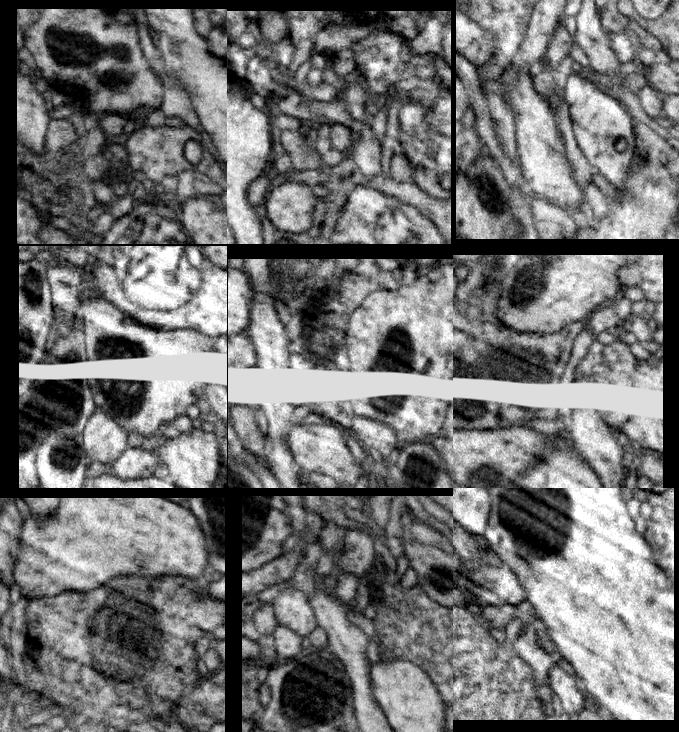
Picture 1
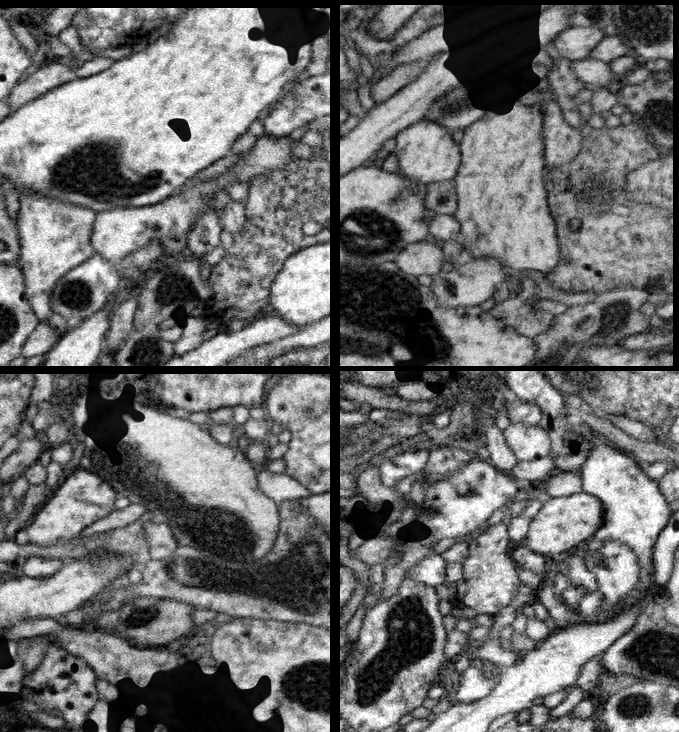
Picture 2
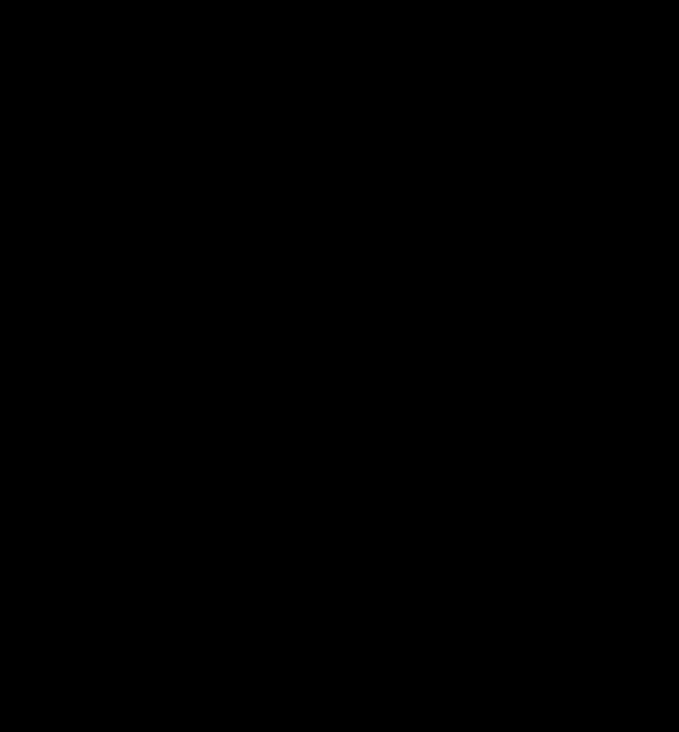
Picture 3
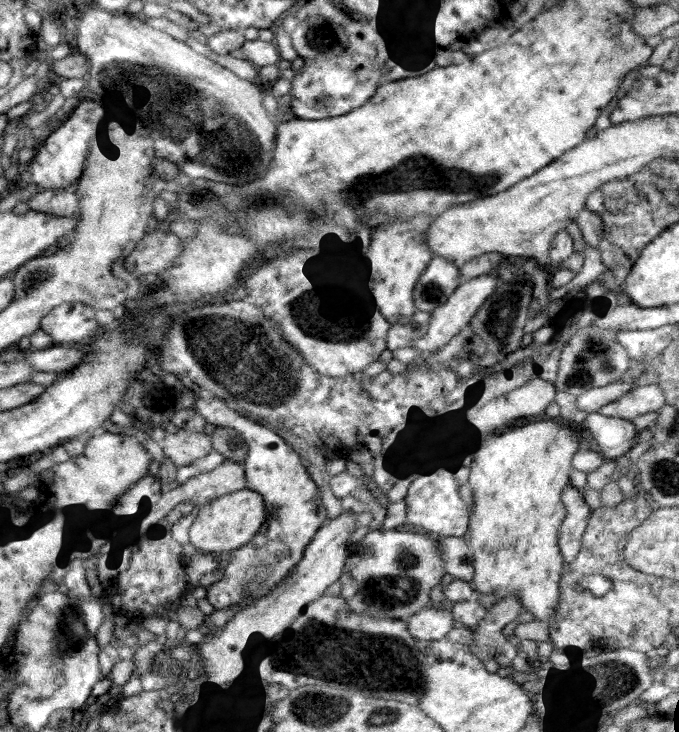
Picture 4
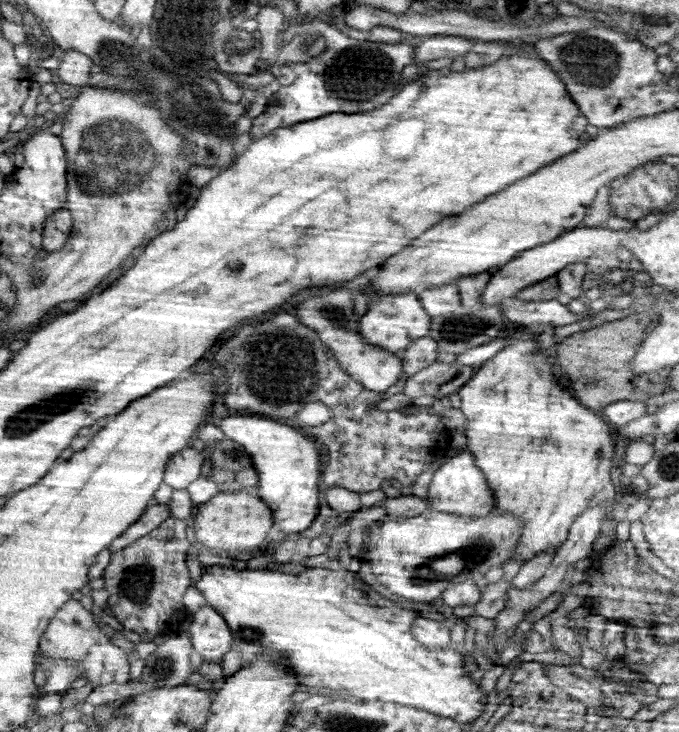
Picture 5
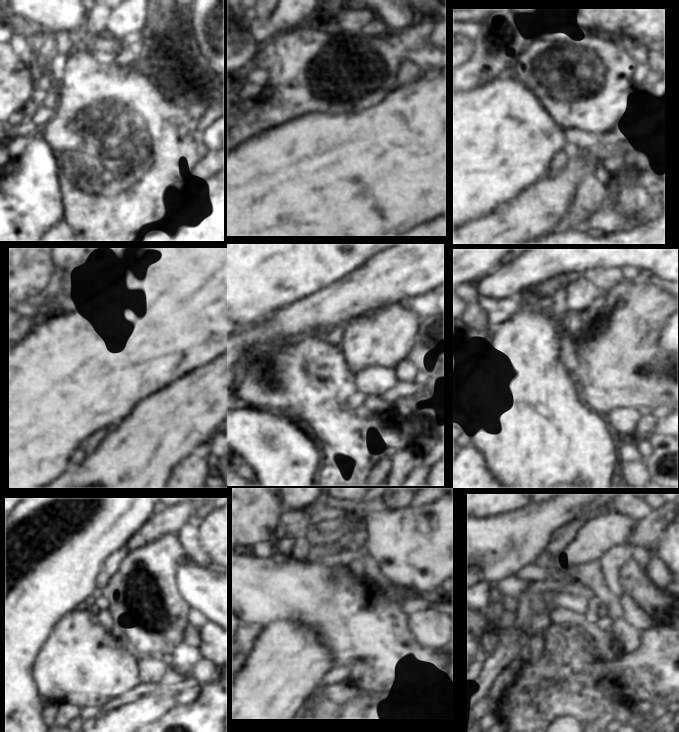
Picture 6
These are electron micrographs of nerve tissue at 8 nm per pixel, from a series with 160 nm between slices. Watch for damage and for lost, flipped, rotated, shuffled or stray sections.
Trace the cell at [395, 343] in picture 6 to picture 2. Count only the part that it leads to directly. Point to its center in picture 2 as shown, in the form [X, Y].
[54, 237]

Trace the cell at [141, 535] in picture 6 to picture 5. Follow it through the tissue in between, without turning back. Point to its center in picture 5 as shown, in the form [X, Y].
[157, 513]

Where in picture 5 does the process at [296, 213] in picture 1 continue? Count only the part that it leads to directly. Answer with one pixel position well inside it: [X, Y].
[185, 466]

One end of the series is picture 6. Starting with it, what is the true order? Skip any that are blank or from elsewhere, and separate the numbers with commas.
6, 5, 4, 2, 1

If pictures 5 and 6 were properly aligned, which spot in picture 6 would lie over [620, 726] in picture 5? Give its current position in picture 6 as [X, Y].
[634, 731]

